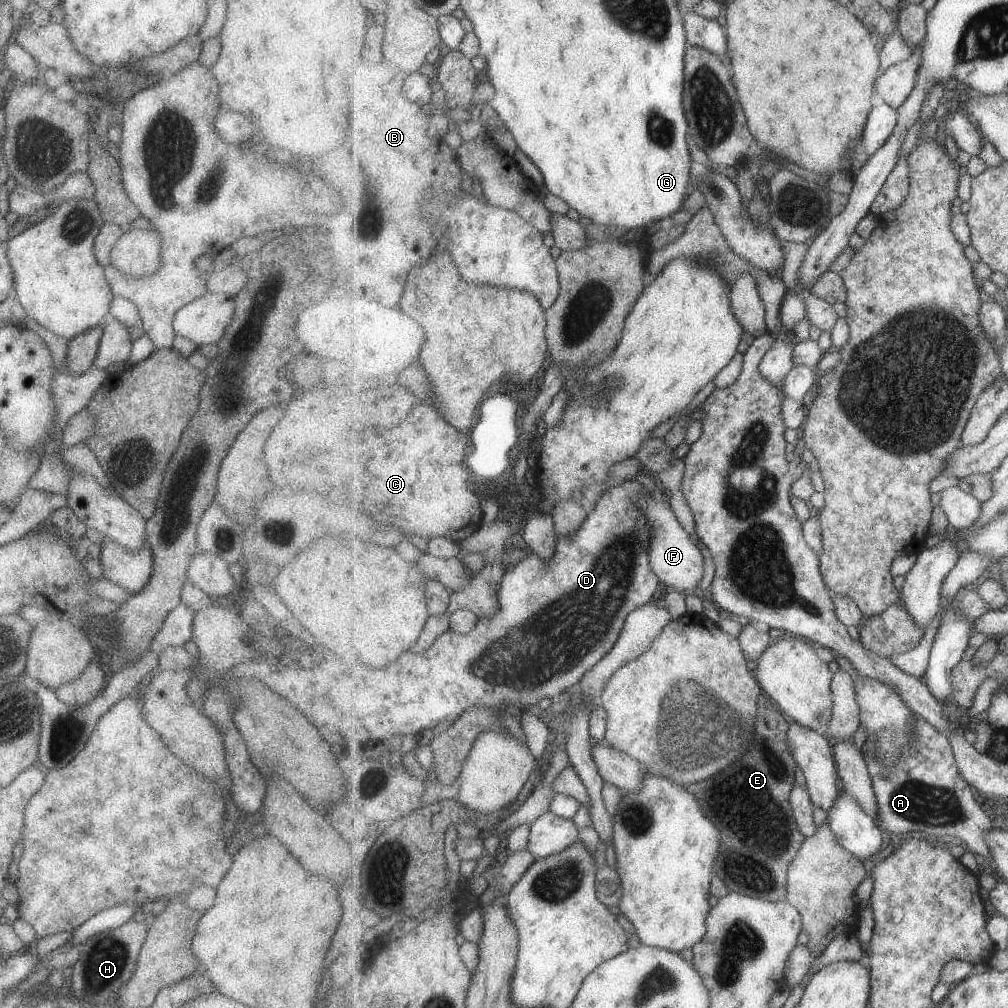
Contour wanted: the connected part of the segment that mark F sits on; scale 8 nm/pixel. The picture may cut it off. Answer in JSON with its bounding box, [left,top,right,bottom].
[639,492,705,593]

